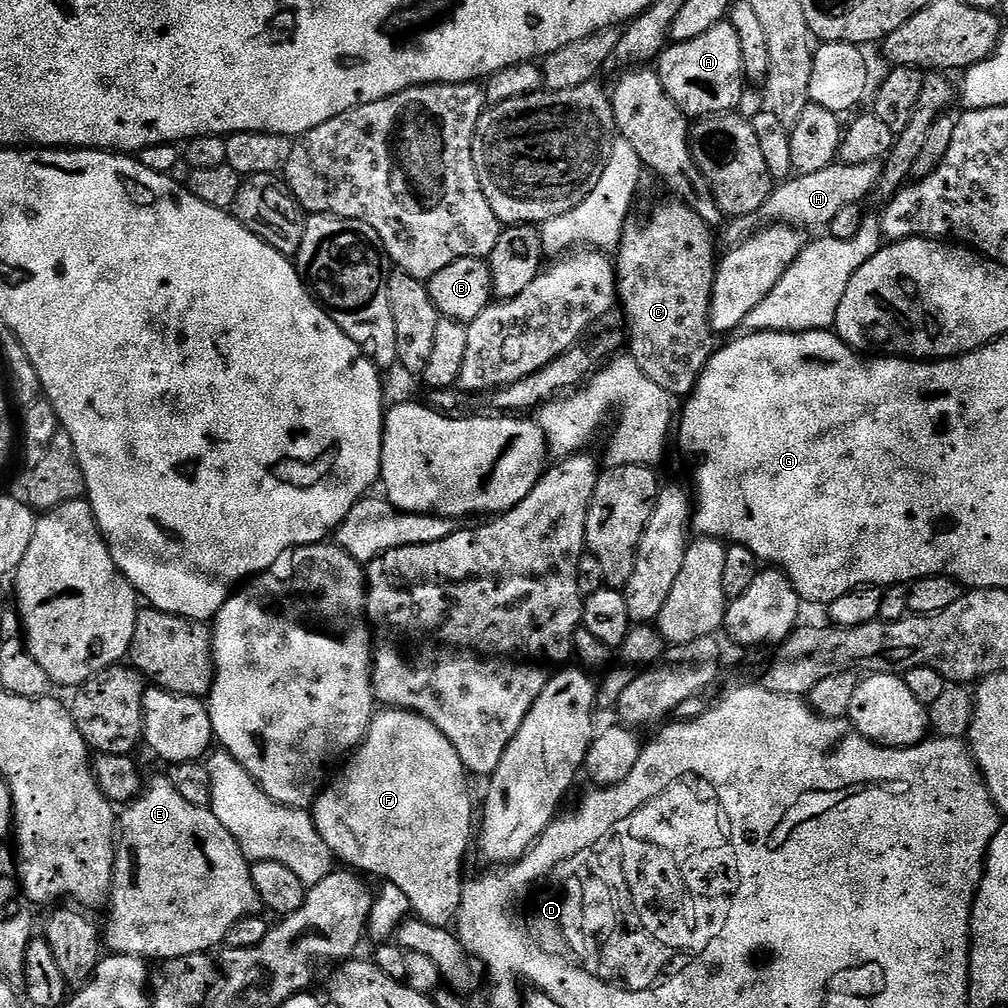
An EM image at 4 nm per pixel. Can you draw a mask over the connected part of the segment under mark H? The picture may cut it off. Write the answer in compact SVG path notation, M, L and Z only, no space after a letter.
M875 160L874 162L866 162L862 166L846 166L845 164L841 164L839 162L835 164L831 164L830 166L826 166L826 170L818 170L818 174L806 174L805 176L793 175L791 178L777 183L771 194L766 198L766 202L760 208L758 213L759 219L764 219L764 222L775 222L778 224L790 224L795 226L800 230L809 230L808 228L820 228L823 226L831 226L834 222L834 218L838 218L838 214L841 210L844 209L845 206L854 206L855 204L863 205L865 203L864 199L867 201L869 197L871 197L873 190L878 186L878 182L880 181L880 174L882 171L881 161Z

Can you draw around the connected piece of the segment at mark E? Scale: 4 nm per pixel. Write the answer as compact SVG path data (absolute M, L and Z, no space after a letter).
M160 774L149 779L139 798L119 813L111 908L108 925L105 923L102 928L102 944L109 953L136 956L145 962L167 962L199 952L208 954L213 951L211 948L219 949L226 930L242 918L257 915L262 905L258 890L254 890L252 864L230 830L218 822L211 807L186 802L186 798L174 790L167 775Z

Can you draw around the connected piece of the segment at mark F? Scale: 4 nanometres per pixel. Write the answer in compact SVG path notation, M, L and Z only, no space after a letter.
M385 707L380 711L373 715L372 724L368 728L368 737L364 739L363 744L360 745L357 751L347 757L346 763L343 765L343 768L345 767L344 773L341 776L339 774L333 775L325 784L323 792L316 797L316 803L310 809L312 821L318 830L318 834L322 834L322 842L326 842L326 846L330 846L333 857L339 863L340 860L344 863L341 865L347 866L357 873L367 874L369 877L381 876L381 881L398 886L398 890L402 890L402 894L406 894L406 898L410 898L412 912L415 913L418 919L430 926L448 928L457 919L457 912L460 909L463 884L466 879L464 855L468 852L468 843L471 840L473 843L474 840L472 796L468 793L470 776L464 767L462 758L458 758L458 750L454 750L454 746L450 746L450 738L446 738L446 734L442 734L442 730L438 730L438 726L434 726L434 722L422 718L417 712L407 712L404 708Z

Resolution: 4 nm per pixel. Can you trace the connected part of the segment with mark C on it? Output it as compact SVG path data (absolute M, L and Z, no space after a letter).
M668 198L665 204L658 205L649 216L636 217L636 214L629 215L628 221L624 223L624 233L620 239L620 246L614 252L618 304L621 309L624 307L624 316L632 323L632 348L630 348L630 354L636 359L638 366L642 366L642 374L646 374L646 378L650 378L650 382L654 382L657 386L662 386L662 390L666 390L674 398L691 396L692 391L696 389L696 383L700 380L700 375L704 372L704 367L708 365L712 353L718 347L717 337L712 331L712 315L710 314L712 291L716 281L716 265L718 263L716 240L712 236L715 236L713 229L709 228L708 224L694 210L688 208L687 205L676 198Z

